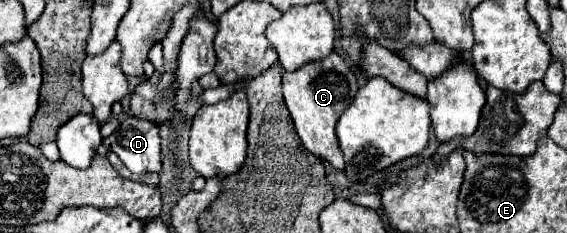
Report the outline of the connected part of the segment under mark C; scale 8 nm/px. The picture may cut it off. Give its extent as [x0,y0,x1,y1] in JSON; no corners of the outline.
[282,53,358,171]

